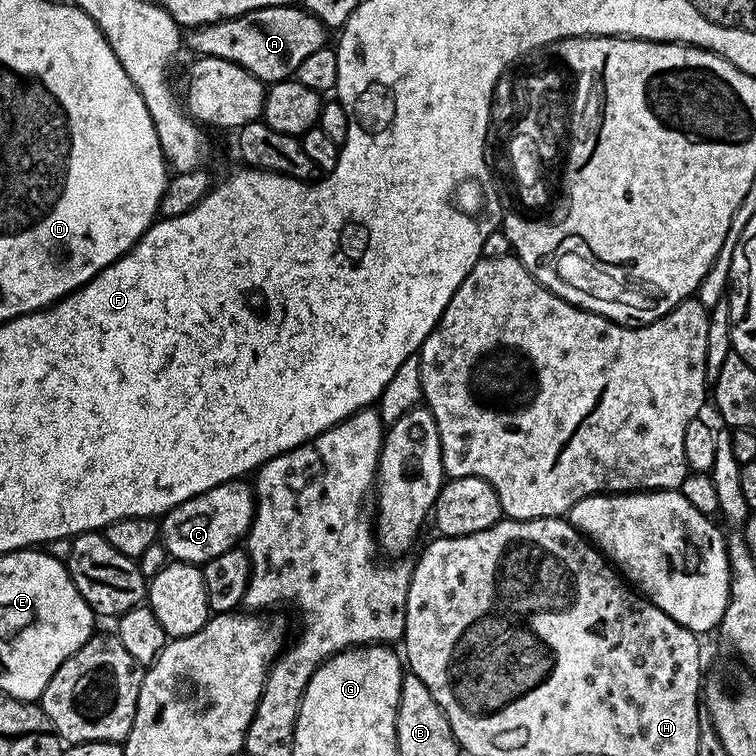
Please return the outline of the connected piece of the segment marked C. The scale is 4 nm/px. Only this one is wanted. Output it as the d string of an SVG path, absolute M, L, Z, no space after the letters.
M243 479L227 480L167 513L162 520L162 544L172 560L202 566L226 550L237 547L247 537L256 516L256 497L251 483Z

